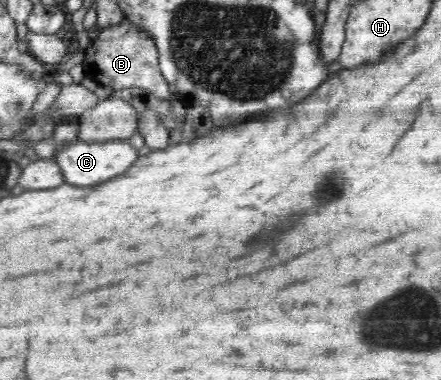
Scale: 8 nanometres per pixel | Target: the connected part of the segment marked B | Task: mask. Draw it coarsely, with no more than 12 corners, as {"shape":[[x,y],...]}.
{"shape":[[126,18],[84,50],[85,76],[168,100],[158,47]]}

